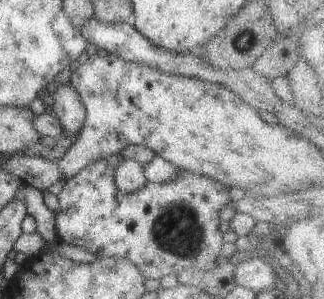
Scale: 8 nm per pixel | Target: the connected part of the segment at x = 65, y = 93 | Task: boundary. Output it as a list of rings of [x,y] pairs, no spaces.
[[[70,82],[57,86],[52,94],[53,112],[64,128],[62,135],[68,138],[79,136],[86,120],[86,109],[81,96]]]

